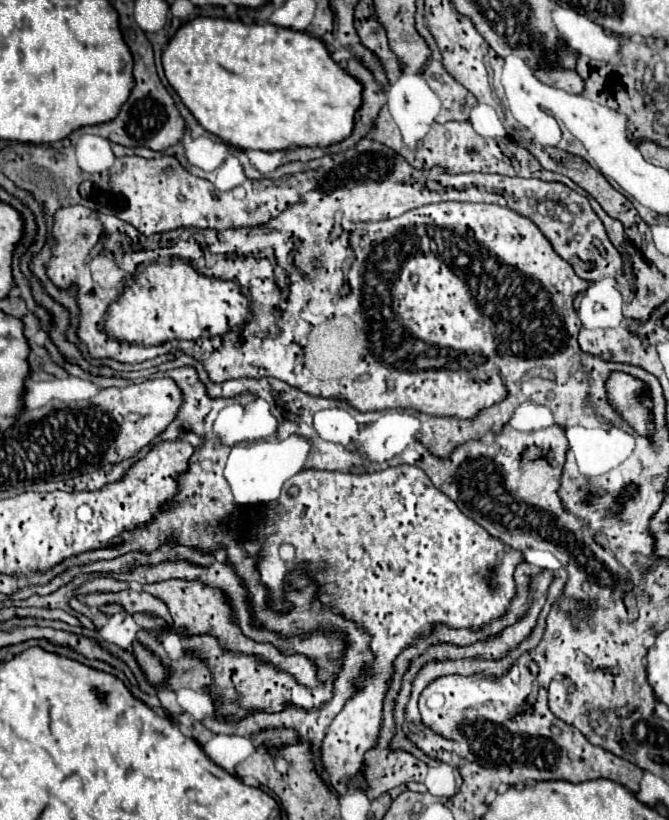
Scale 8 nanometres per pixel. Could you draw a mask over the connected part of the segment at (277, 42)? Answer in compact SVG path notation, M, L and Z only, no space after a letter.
M198 17L178 29L162 53L162 63L170 85L198 123L238 149L286 151L290 147L340 143L352 135L354 117L362 107L364 85L330 57L320 39L272 23L244 25L240 21Z

